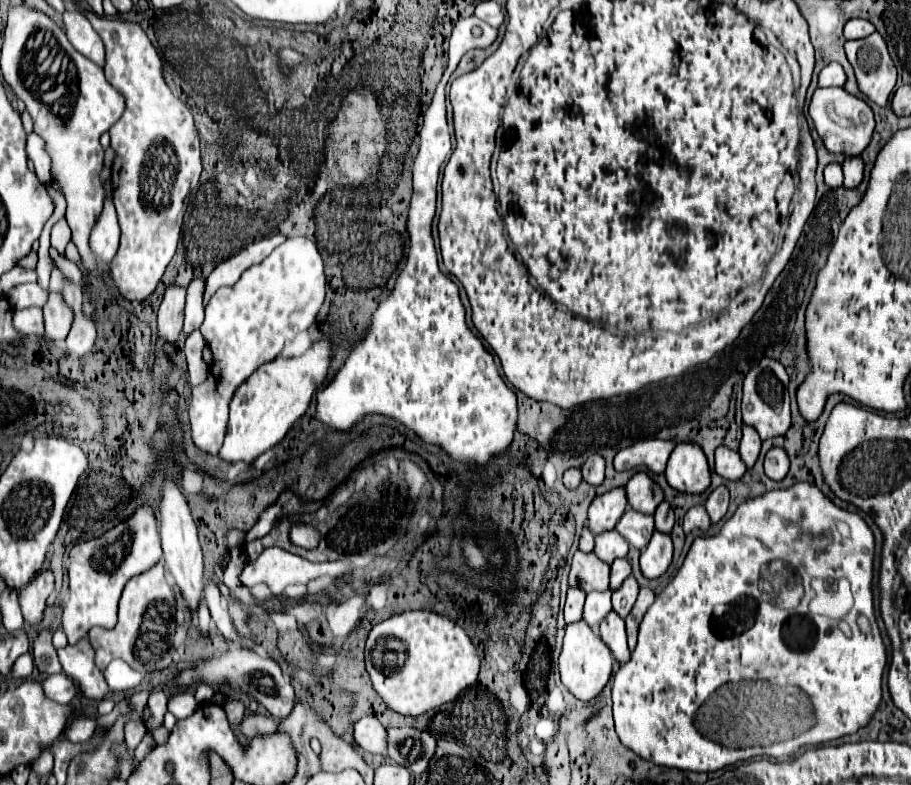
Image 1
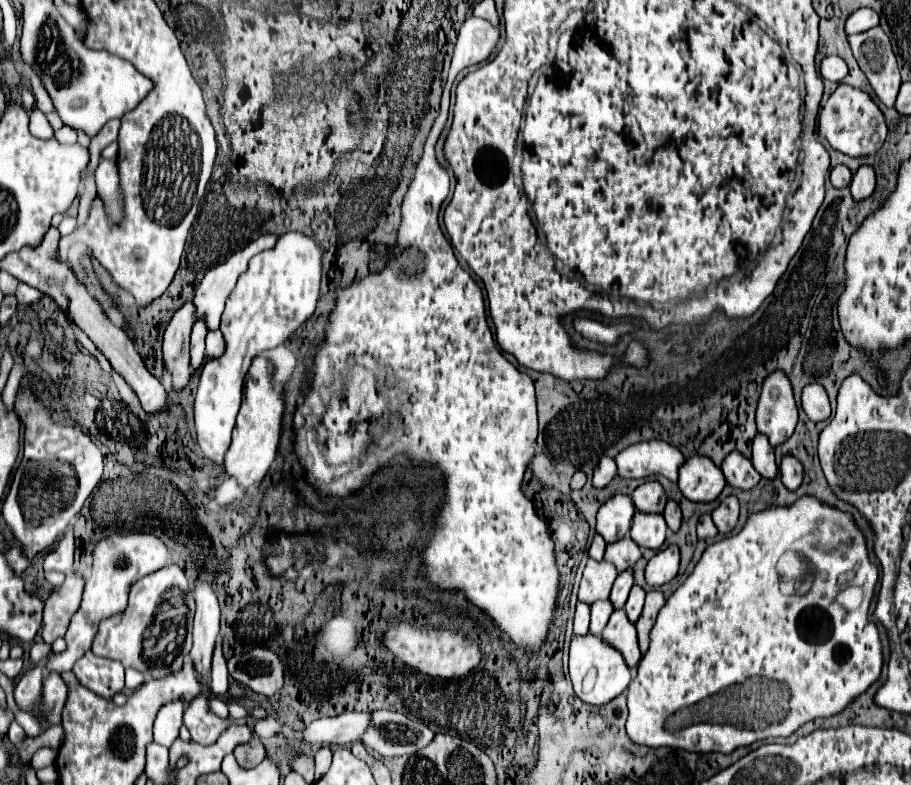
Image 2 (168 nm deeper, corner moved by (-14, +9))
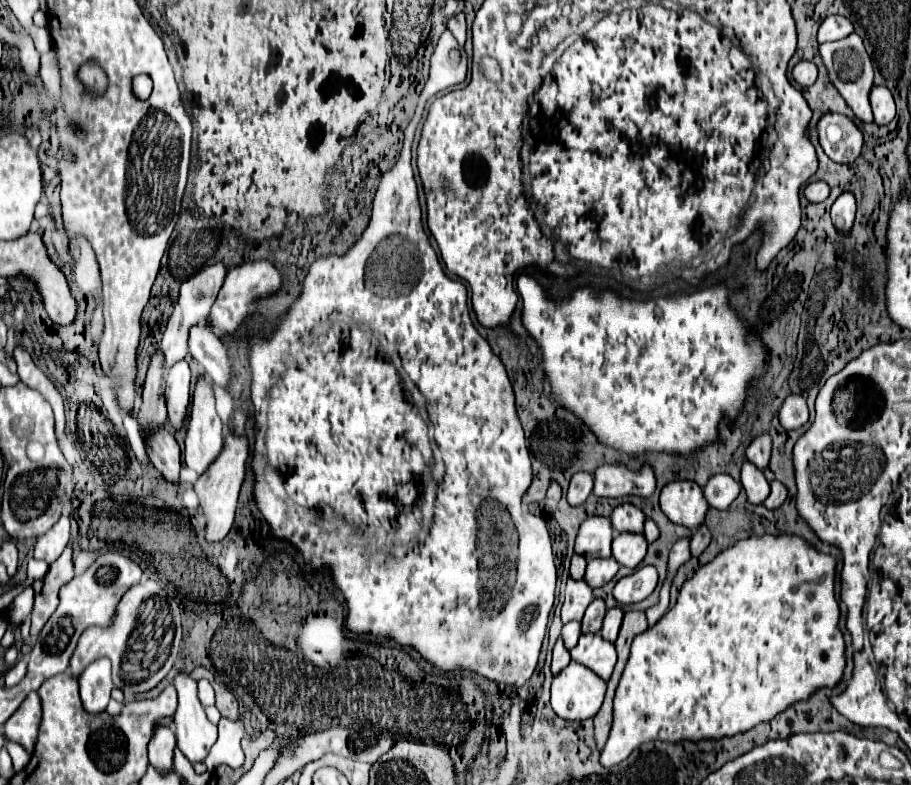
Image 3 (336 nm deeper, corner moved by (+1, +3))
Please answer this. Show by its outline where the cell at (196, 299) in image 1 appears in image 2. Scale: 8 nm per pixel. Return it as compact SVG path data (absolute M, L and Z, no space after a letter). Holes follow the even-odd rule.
M201 316L195 322L193 334L191 334L191 368L193 370L197 370L205 360L205 336L207 336L207 324L205 324L205 318Z

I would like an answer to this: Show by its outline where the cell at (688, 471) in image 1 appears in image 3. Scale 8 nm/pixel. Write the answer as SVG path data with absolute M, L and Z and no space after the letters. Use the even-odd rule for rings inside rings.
M678 480L664 486L660 494L660 508L670 522L692 530L704 524L708 504L704 502L702 488L696 486L696 482Z

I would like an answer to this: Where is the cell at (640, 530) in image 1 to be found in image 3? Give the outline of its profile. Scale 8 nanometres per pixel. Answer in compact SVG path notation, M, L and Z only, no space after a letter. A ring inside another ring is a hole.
M618 534L612 542L612 556L620 566L634 570L644 560L646 546L642 534Z

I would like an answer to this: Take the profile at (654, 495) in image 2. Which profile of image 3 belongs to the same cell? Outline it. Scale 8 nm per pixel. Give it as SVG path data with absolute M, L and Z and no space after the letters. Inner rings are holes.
M620 504L610 516L612 528L618 534L624 534L624 532L640 534L642 526L644 526L644 520L646 520L644 514L640 514L640 510L636 506L632 506L632 504Z

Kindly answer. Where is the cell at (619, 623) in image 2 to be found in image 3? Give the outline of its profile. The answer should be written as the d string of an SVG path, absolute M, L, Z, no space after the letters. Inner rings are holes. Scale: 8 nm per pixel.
M584 634L570 650L570 658L590 668L604 682L610 678L616 664L616 648L612 642L604 642L600 634Z

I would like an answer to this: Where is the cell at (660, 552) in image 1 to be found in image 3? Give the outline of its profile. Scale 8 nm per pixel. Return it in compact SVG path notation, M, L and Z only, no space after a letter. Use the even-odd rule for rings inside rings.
M642 566L634 570L630 576L618 580L612 590L612 596L618 604L636 604L652 594L658 582L658 572L654 566Z

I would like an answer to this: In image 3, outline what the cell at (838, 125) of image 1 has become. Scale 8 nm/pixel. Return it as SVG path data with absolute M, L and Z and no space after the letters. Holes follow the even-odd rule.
M824 114L818 122L818 134L824 152L840 164L854 162L862 152L862 132L846 116Z

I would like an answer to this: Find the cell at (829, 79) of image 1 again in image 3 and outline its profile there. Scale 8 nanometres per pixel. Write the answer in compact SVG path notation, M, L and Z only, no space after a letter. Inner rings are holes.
M798 62L794 68L792 68L792 78L800 84L800 86L812 86L812 82L816 82L816 76L818 76L818 68L812 64L812 62Z

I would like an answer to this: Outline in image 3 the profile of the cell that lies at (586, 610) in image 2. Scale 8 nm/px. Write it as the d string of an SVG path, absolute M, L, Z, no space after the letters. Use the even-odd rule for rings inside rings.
M560 640L554 644L554 652L552 652L552 666L550 666L550 670L552 670L552 676L556 676L556 674L560 674L562 670L564 670L564 666L568 666L570 664L570 658L568 658L568 650L564 650L564 646L560 646Z

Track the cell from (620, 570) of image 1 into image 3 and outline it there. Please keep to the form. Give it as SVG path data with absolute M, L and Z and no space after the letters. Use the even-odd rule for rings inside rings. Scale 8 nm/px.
M596 598L588 608L586 608L586 614L582 618L582 634L596 634L602 626L602 620L604 620L604 614L606 614L606 606L604 606L604 600Z

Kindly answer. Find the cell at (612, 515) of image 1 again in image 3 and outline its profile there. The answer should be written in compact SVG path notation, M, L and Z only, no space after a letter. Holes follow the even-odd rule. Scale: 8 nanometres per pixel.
M586 518L576 536L574 552L582 554L586 560L610 558L612 544L612 524L608 518Z

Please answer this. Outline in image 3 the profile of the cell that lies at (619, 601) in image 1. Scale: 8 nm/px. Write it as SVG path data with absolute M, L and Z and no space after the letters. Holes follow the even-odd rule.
M612 608L606 612L604 616L604 624L602 624L602 630L600 630L600 636L608 642L614 642L616 636L618 636L618 630L620 630L620 624L622 624L622 616L624 612L620 608Z

